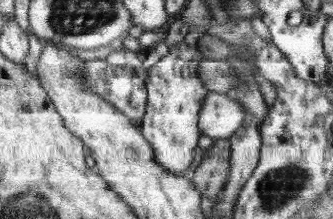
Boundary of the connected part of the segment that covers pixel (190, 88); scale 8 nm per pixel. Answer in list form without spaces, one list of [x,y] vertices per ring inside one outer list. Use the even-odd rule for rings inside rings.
[[[181,40],[144,75],[149,97],[146,116],[140,126],[142,135],[155,150],[156,162],[176,176],[188,175],[188,166],[191,161],[194,162],[194,152],[203,135],[200,131],[200,112],[210,90],[199,77],[202,62],[202,53],[196,48],[189,48]]]

